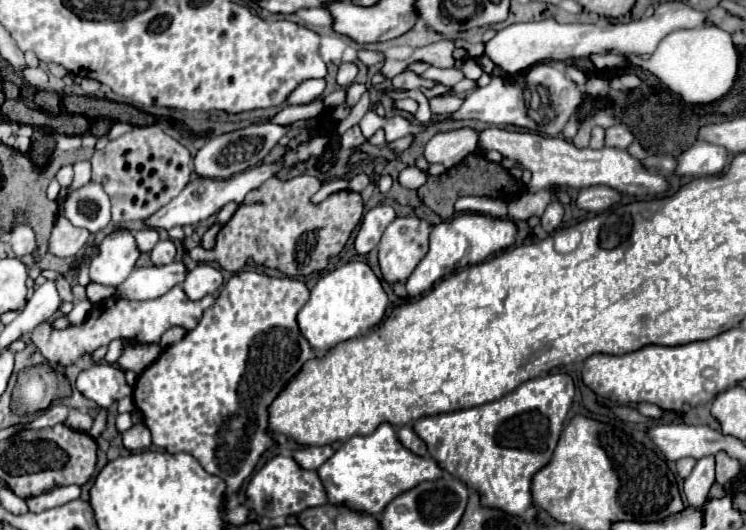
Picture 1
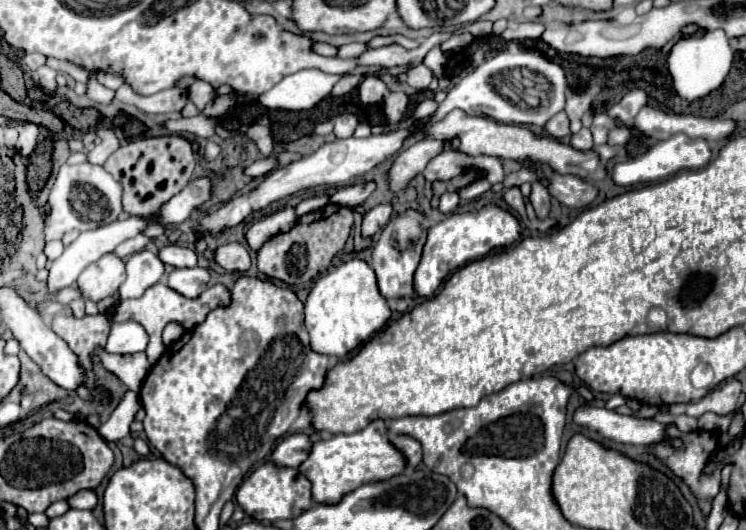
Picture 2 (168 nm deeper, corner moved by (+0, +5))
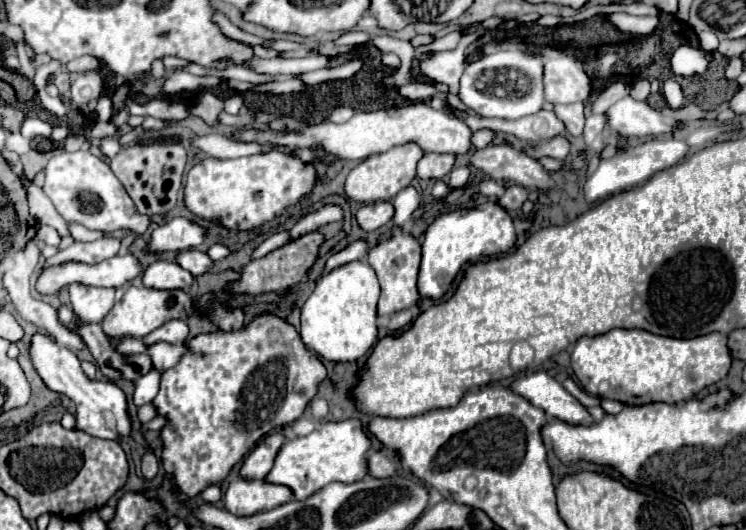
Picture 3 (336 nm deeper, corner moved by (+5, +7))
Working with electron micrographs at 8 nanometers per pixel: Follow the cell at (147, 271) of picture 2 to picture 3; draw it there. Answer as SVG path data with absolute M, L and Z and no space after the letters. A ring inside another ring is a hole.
M123 254L113 256L111 260L103 260L99 264L83 264L83 262L61 262L55 266L45 266L37 278L35 290L43 296L59 294L63 288L71 284L83 286L125 286L129 280L141 274L141 264L137 256Z

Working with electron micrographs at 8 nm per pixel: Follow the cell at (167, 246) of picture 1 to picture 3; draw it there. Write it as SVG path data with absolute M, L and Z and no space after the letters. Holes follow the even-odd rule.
M185 250L181 252L175 262L179 262L185 270L189 270L195 278L201 276L201 274L207 274L211 268L213 268L213 260L209 258L209 254L205 252L199 252L199 250Z

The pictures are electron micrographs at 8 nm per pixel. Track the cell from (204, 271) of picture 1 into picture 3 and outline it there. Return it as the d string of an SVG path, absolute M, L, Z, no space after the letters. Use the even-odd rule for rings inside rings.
M157 260L151 266L147 266L141 274L143 286L147 288L159 288L159 290L189 290L193 276L185 268L181 268L177 262L169 260Z

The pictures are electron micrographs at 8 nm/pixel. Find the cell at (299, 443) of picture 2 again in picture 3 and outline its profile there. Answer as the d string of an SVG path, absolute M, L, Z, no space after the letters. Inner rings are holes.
M273 432L273 434L267 434L245 458L243 458L243 464L241 464L241 478L245 480L263 480L273 462L275 462L275 456L277 456L277 450L281 448L281 444L285 442L283 434L281 432Z

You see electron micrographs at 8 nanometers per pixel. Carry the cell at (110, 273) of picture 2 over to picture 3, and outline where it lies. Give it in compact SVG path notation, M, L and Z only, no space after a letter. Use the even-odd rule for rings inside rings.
M73 284L69 288L71 306L81 324L101 324L115 304L114 288L87 288Z

